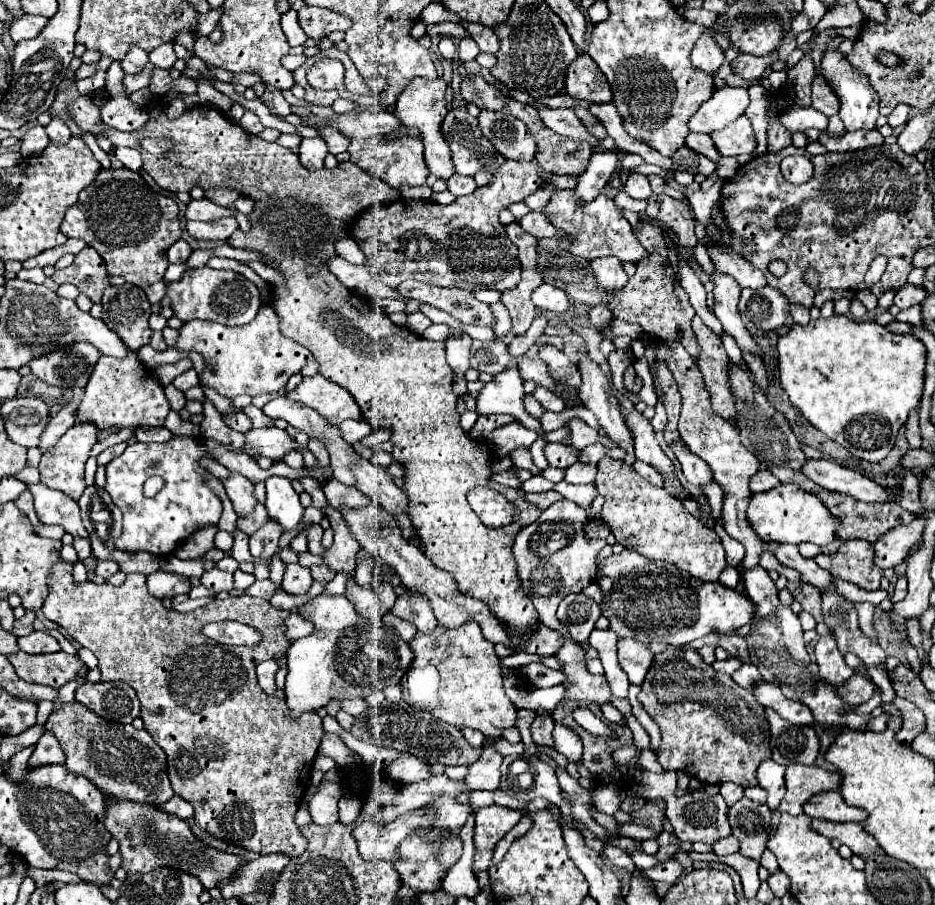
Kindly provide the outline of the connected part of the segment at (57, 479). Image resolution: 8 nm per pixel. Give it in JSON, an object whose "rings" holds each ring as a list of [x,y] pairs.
{"rings":[[[76,423],[76,425],[72,425],[58,439],[58,443],[50,451],[42,453],[42,461],[40,461],[40,467],[38,467],[42,483],[46,487],[56,489],[56,491],[62,491],[70,499],[78,501],[80,495],[82,495],[82,491],[86,489],[86,483],[84,483],[84,463],[88,461],[90,449],[98,441],[96,437],[98,437],[98,427],[94,423]]]}

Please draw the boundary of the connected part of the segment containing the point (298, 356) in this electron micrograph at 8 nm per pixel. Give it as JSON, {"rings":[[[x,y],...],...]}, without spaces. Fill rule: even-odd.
{"rings":[[[262,305],[256,319],[244,327],[226,327],[198,319],[188,321],[182,325],[174,347],[178,351],[202,355],[206,367],[200,373],[200,383],[212,387],[226,399],[236,395],[254,397],[260,393],[276,393],[294,373],[314,359],[306,347],[280,333],[278,315],[270,305]]]}

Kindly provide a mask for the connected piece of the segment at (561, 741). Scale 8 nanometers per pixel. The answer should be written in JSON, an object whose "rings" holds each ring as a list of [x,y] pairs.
{"rings":[[[556,725],[552,737],[554,737],[554,749],[562,753],[568,761],[578,763],[582,759],[582,741],[572,729]]]}

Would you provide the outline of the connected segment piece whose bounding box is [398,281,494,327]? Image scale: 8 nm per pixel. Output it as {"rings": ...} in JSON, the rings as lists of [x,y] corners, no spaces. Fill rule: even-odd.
{"rings":[[[404,281],[398,291],[404,297],[430,303],[446,313],[450,313],[454,319],[466,325],[482,325],[482,327],[494,327],[494,315],[490,305],[478,301],[472,291],[462,289],[446,289],[436,287],[420,281]]]}

